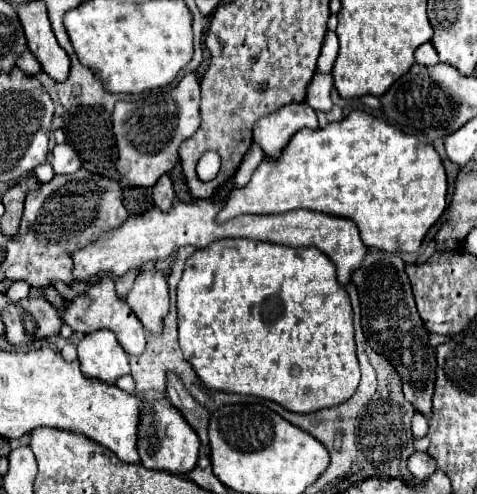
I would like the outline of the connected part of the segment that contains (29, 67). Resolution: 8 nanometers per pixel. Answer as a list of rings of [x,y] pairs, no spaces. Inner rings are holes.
[[[28,49],[18,57],[16,65],[18,65],[24,73],[28,73],[28,75],[36,75],[36,73],[40,73],[40,71],[42,71],[42,69],[40,69],[40,63],[36,63],[36,59],[30,55],[30,51],[28,51]]]

